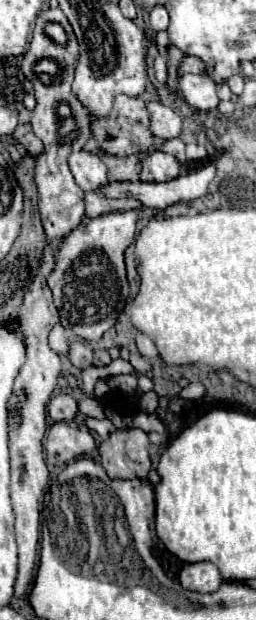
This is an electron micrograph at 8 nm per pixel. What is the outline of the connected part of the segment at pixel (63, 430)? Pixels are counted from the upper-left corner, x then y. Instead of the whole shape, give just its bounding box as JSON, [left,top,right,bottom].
[44,423,94,465]

